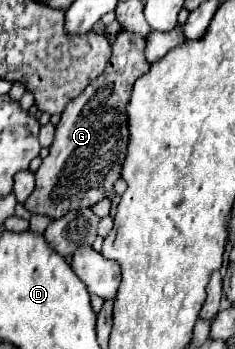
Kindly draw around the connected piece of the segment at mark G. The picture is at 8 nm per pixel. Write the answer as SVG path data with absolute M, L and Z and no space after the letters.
M122 30L112 44L112 58L104 74L88 84L76 100L68 102L56 126L50 154L36 172L36 190L26 202L26 208L32 214L62 218L72 210L92 208L112 192L120 178L120 166L124 164L128 148L128 98L132 96L136 78L150 68L144 58L144 46L146 36L136 38L132 32Z

